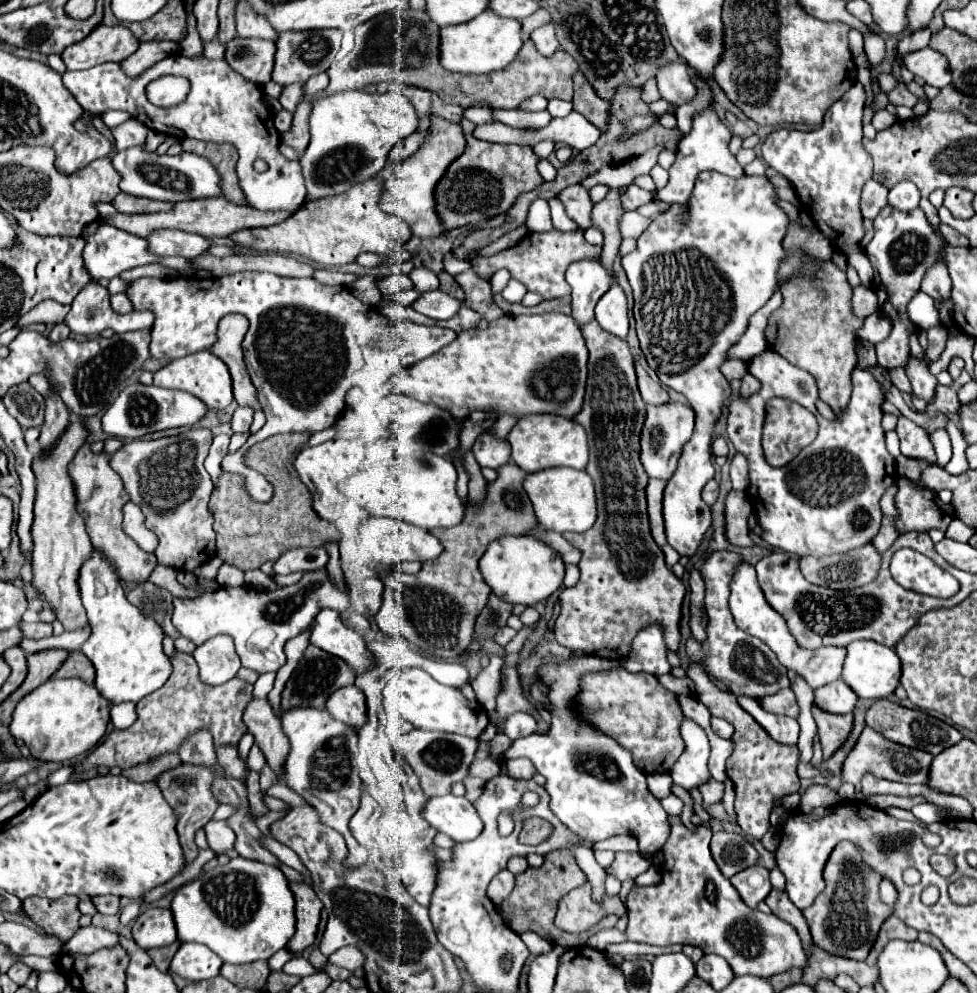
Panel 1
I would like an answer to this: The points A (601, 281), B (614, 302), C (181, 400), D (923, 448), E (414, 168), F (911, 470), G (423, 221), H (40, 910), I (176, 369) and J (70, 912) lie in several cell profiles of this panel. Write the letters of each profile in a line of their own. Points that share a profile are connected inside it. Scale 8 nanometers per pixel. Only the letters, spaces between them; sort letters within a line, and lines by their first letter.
A
B
C
D
E G
F
H J
I

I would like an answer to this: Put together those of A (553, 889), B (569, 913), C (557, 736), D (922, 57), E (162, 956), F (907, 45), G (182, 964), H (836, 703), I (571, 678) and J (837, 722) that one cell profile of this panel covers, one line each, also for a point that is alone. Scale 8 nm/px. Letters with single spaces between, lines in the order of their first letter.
A
B
C I
D
E
F
G
H
J

